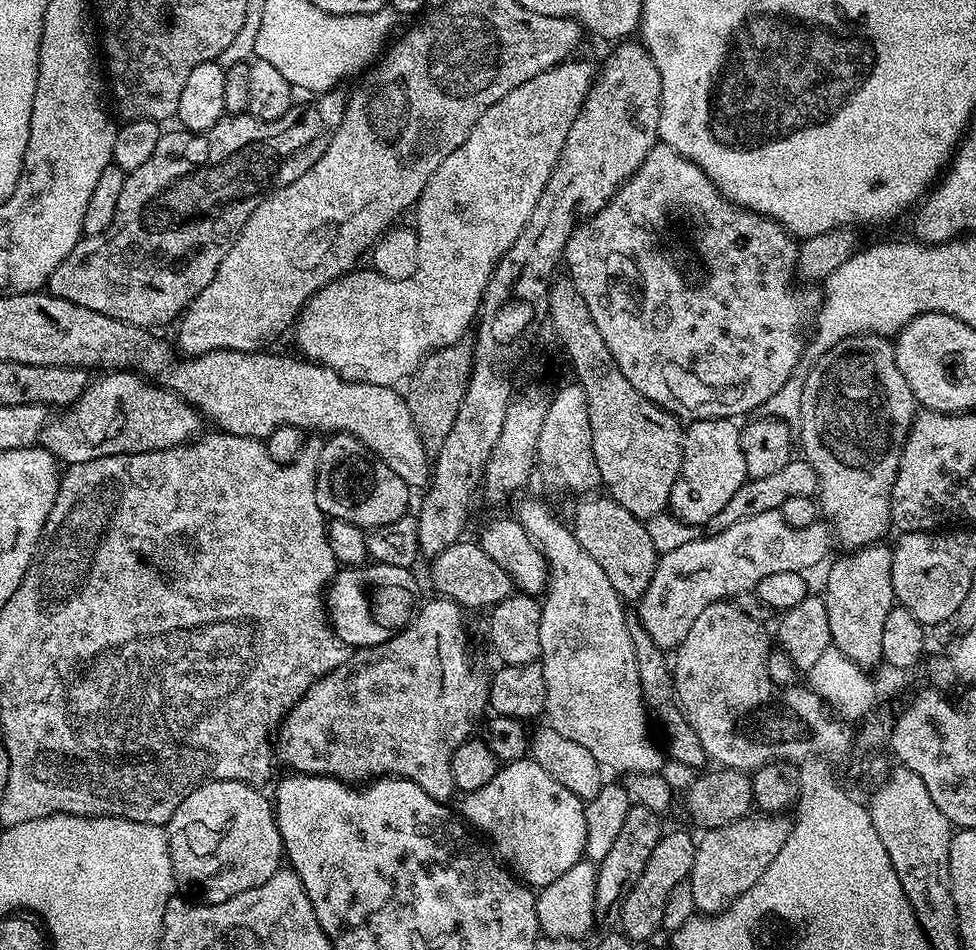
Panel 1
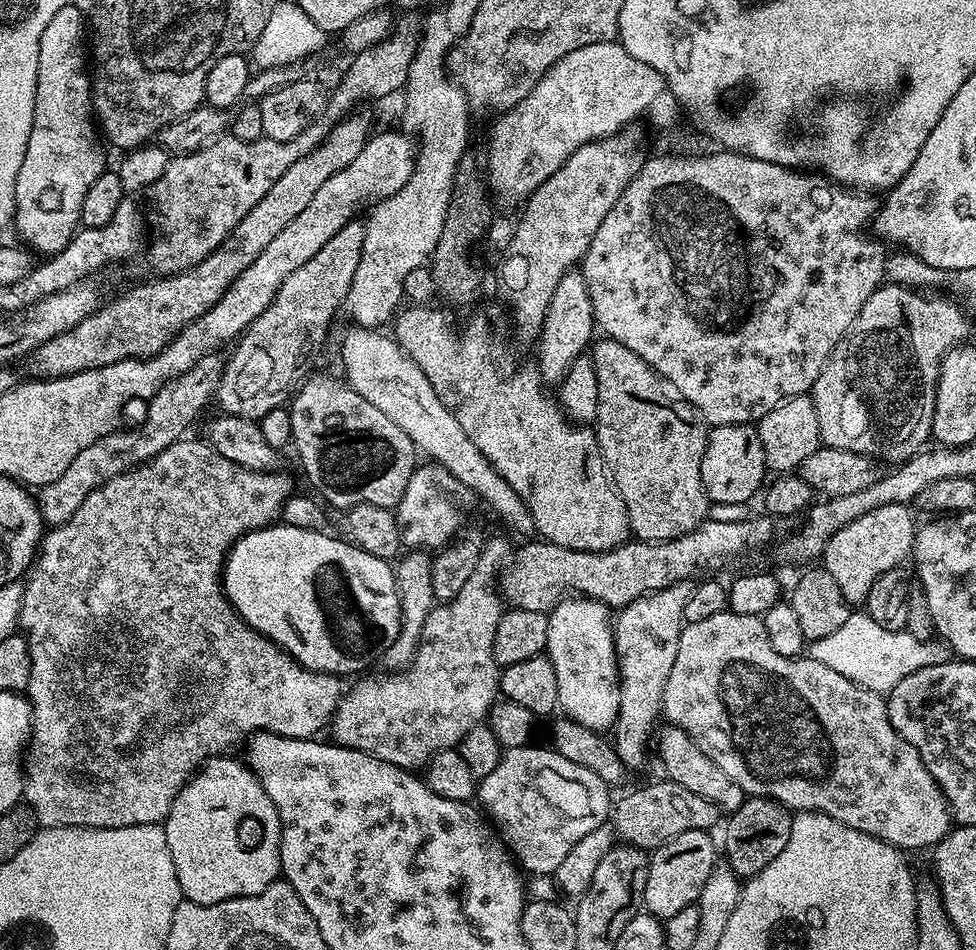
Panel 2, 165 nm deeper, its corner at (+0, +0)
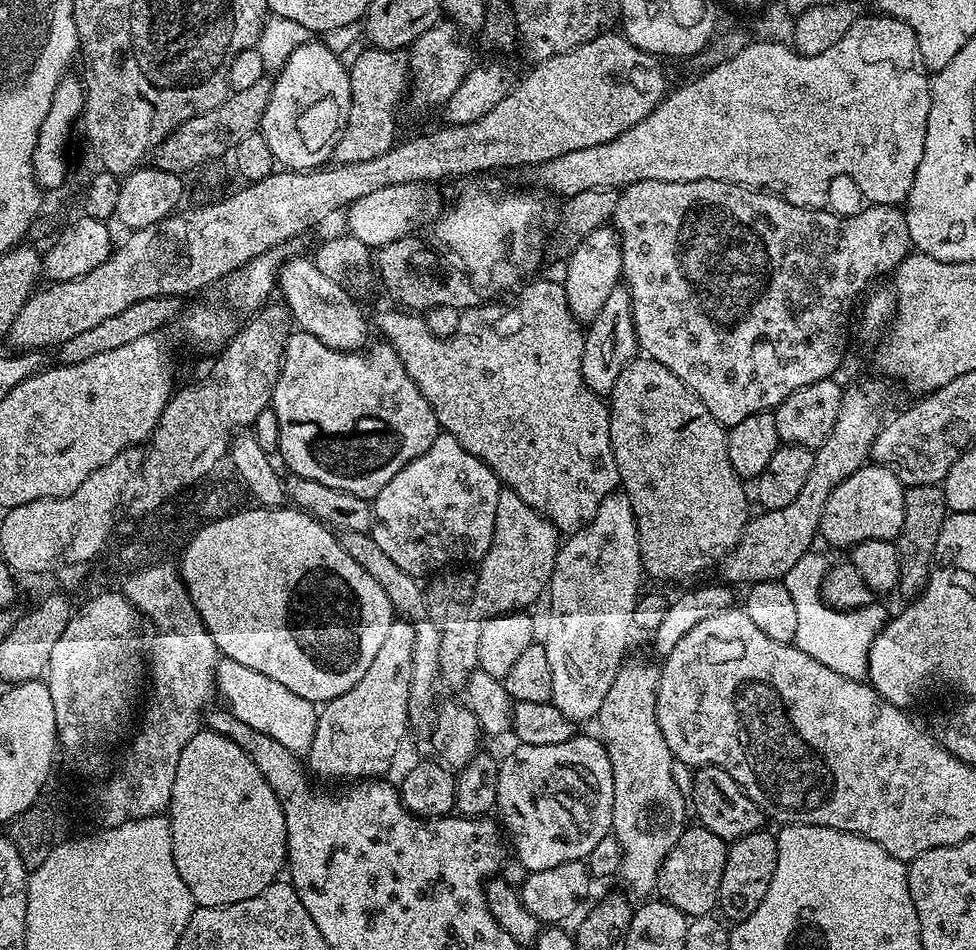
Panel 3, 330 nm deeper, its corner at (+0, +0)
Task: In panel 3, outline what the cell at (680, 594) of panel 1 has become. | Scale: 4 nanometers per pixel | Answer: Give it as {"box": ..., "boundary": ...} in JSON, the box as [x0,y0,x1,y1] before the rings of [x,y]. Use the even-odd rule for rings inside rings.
{"box":[594,663,690,898],"boundary":[[[655,663],[621,664],[614,678],[614,686],[610,686],[610,691],[607,692],[598,714],[594,717],[594,725],[596,724],[597,730],[600,731],[598,739],[610,758],[614,774],[611,835],[616,838],[622,851],[618,876],[619,879],[624,879],[625,886],[633,892],[631,895],[640,896],[639,898],[647,897],[655,889],[662,862],[670,854],[670,850],[674,850],[678,838],[682,838],[686,827],[684,819],[690,816],[685,789],[684,792],[680,789],[680,784],[676,781],[676,772],[672,769],[672,751],[670,746],[666,746],[666,738],[662,738],[662,726],[658,726],[656,691],[659,681],[660,669]]]}

